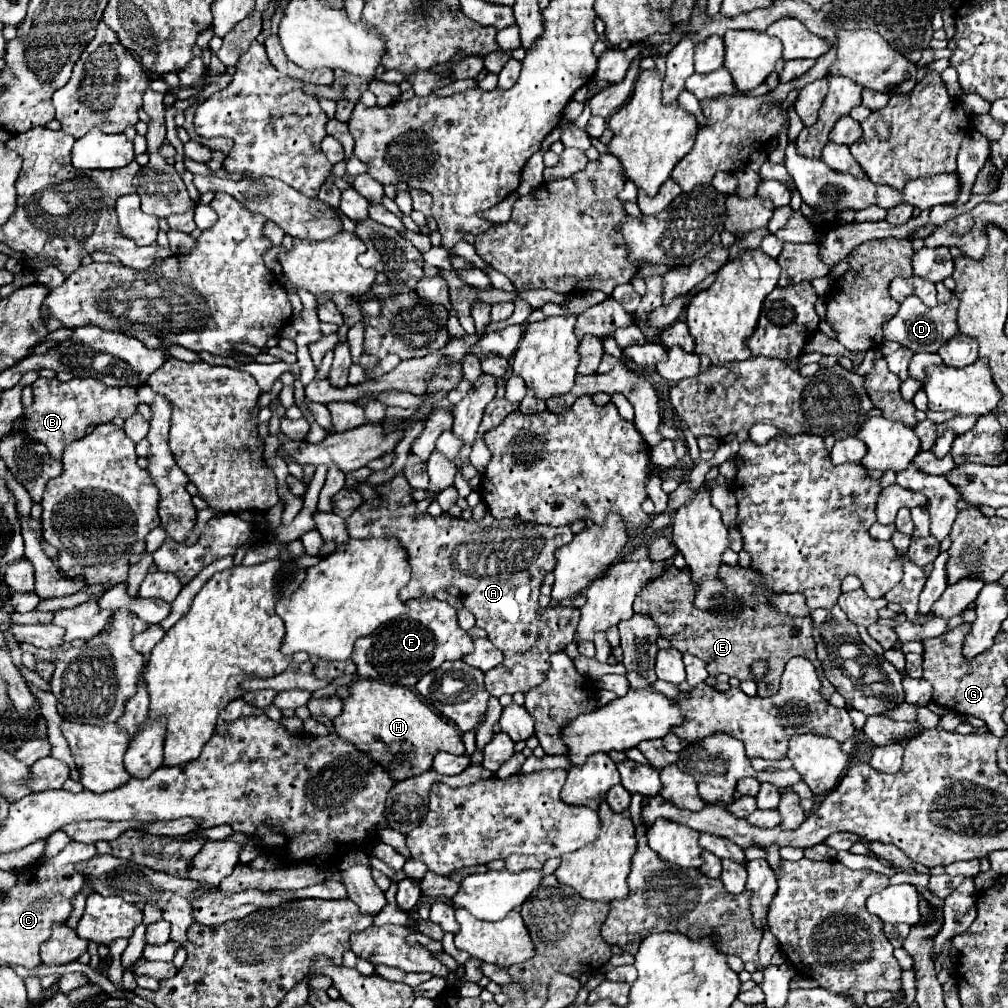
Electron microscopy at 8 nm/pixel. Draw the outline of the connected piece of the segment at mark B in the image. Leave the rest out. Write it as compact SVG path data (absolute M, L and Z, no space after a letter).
M39 377L33 383L33 395L35 401L31 407L23 409L23 419L27 421L25 433L31 441L45 443L51 457L61 459L63 449L85 437L85 431L89 425L99 425L99 423L109 423L115 417L129 419L139 405L137 399L137 387L107 387L101 381L95 381L91 377L87 379L71 379L67 383L59 379L45 379Z

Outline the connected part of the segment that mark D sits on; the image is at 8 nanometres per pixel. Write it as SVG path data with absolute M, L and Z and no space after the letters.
M955 295L951 297L951 303L947 303L947 305L939 303L933 309L929 309L927 305L917 301L917 297L907 297L901 303L897 315L891 321L885 323L885 329L883 329L885 339L897 341L897 343L901 343L903 347L907 347L911 351L937 353L937 349L959 331L959 327L957 327L957 309L959 309L959 301L957 301Z

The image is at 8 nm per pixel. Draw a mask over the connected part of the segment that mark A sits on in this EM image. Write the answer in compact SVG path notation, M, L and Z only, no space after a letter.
M400 472L396 477L394 477L390 482L379 485L375 488L375 495L371 495L369 497L369 493L361 493L361 497L363 497L363 503L353 511L353 515L351 517L347 517L345 519L345 527L347 527L347 533L349 533L349 537L357 537L357 539L367 539L367 537L385 537L385 535L395 535L397 539L399 539L399 543L409 551L409 563L411 563L411 569L413 569L413 575L411 575L411 581L409 581L409 585L407 587L403 587L401 589L401 593L399 593L399 597L401 597L401 601L407 601L407 599L413 599L413 597L421 597L423 593L435 593L437 589L447 589L447 587L451 587L451 585L455 585L455 587L459 587L459 589L463 589L463 603L465 603L465 608L467 608L473 615L475 619L477 619L477 627L481 627L481 629L485 629L487 631L487 635L489 635L489 641L497 647L497 649L501 649L503 651L503 667L495 667L495 669L491 669L491 671L487 671L485 673L485 689L493 695L493 697L501 697L503 693L509 693L509 695L513 695L513 693L517 693L517 691L521 691L521 693L527 693L527 689L531 689L531 687L535 687L535 685L539 685L543 679L545 679L545 673L549 671L549 655L551 653L555 653L555 651L563 651L565 647L567 647L567 643L571 643L573 641L573 635L575 635L575 627L577 627L577 623L579 623L579 609L574 607L566 607L562 605L558 605L558 609L541 609L539 607L539 603L537 603L537 597L539 597L539 587L541 587L541 581L543 581L543 577L555 567L555 551L559 549L559 547L563 547L563 545L567 545L571 539L573 539L573 531L569 529L569 527L557 527L557 529L553 529L551 525L537 525L537 523L527 523L527 521L521 521L521 519L495 519L489 511L485 513L485 517L483 517L483 521L477 521L477 519L469 519L469 521L465 521L465 519L457 519L457 517L451 517L451 515L447 515L447 513L443 513L443 515L439 515L439 517L431 517L429 513L419 513L417 511L417 505L415 505L415 499L411 496L412 488L404 477L403 473Z

